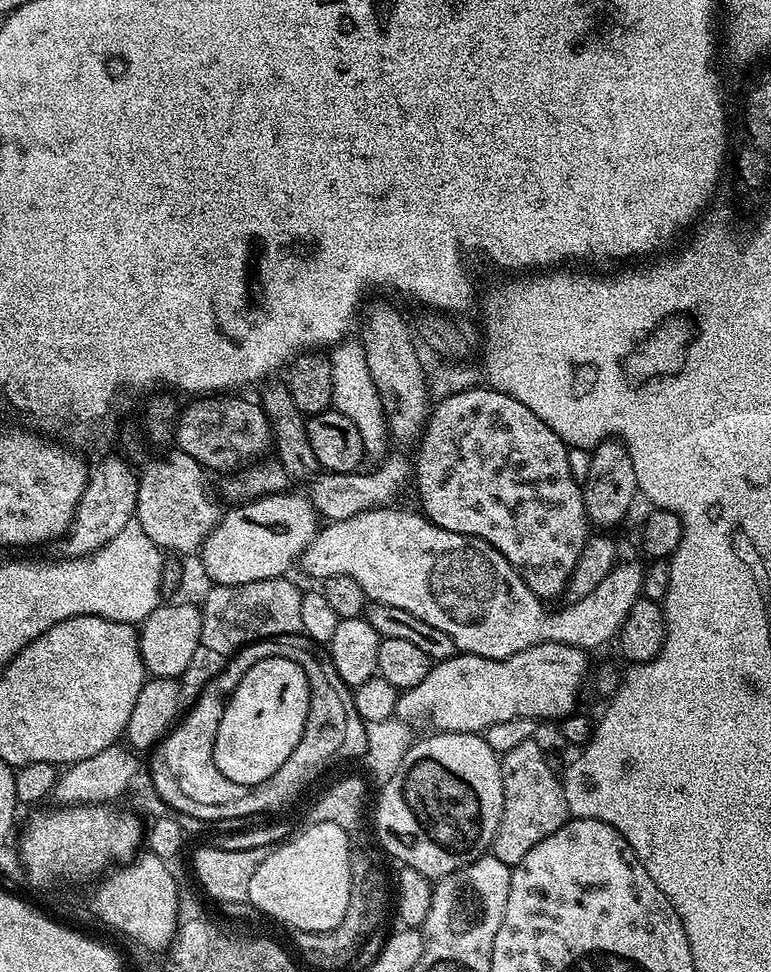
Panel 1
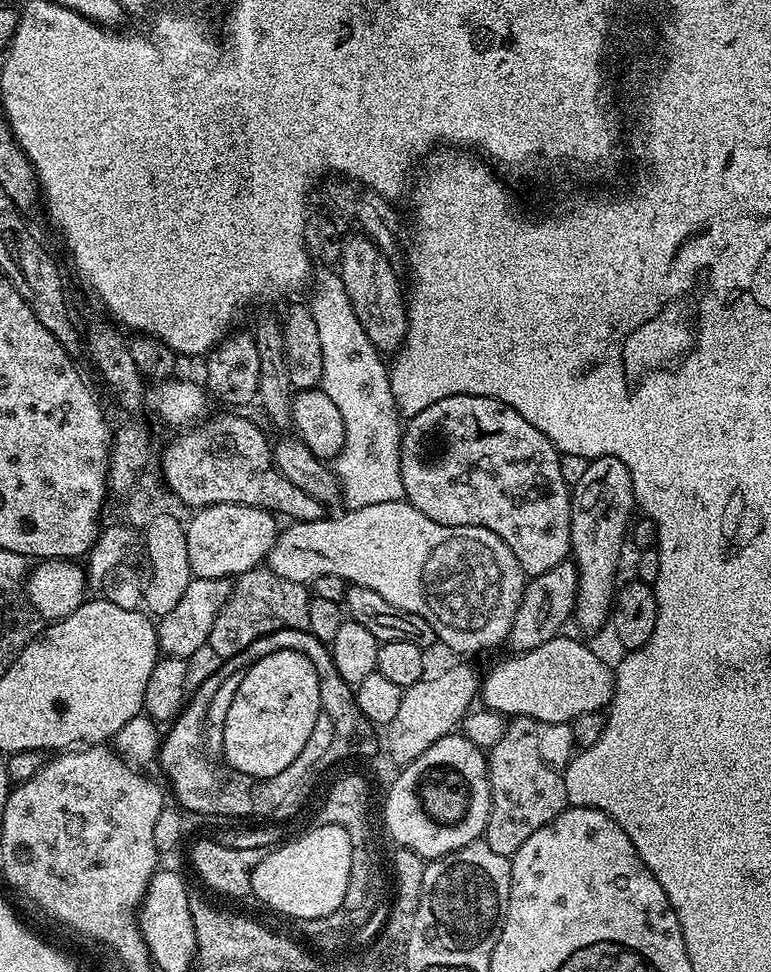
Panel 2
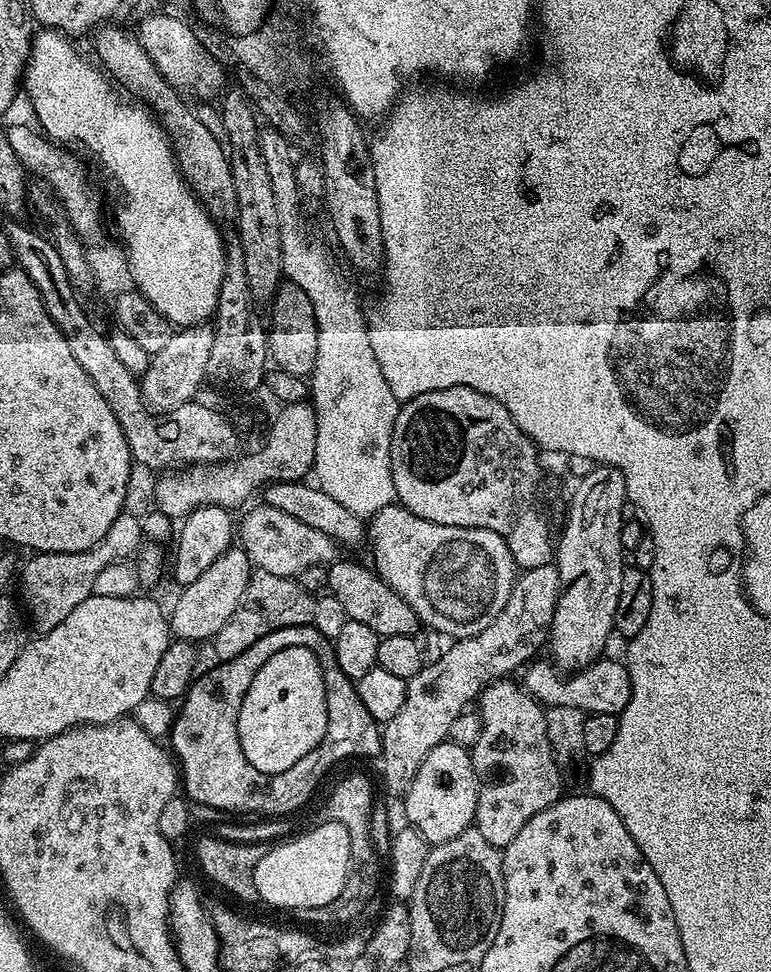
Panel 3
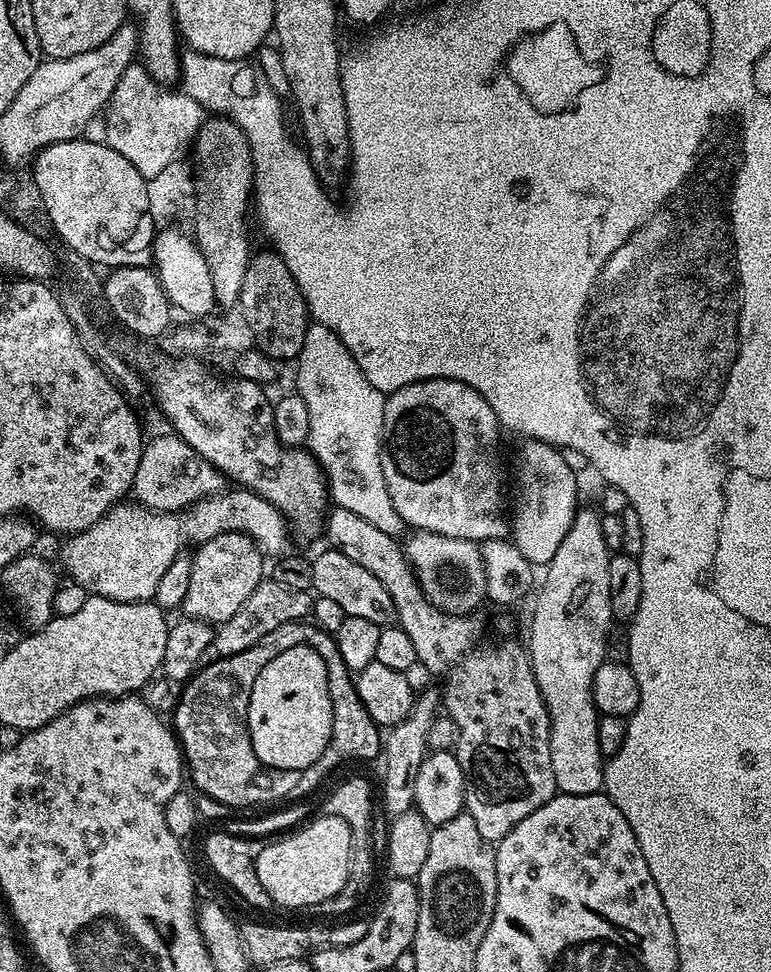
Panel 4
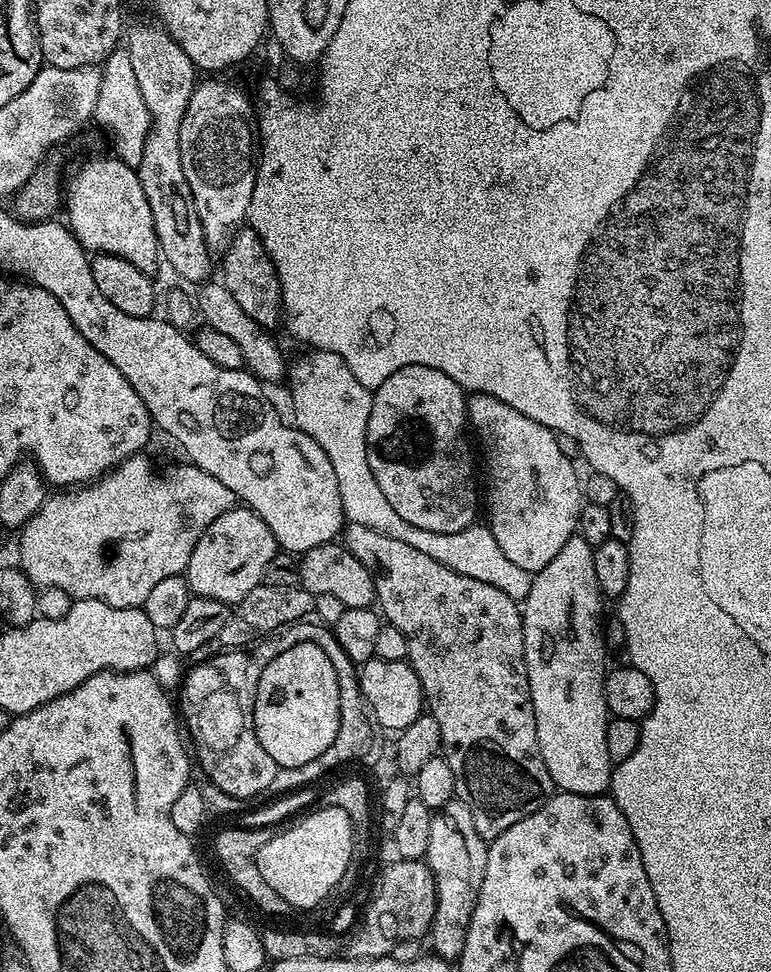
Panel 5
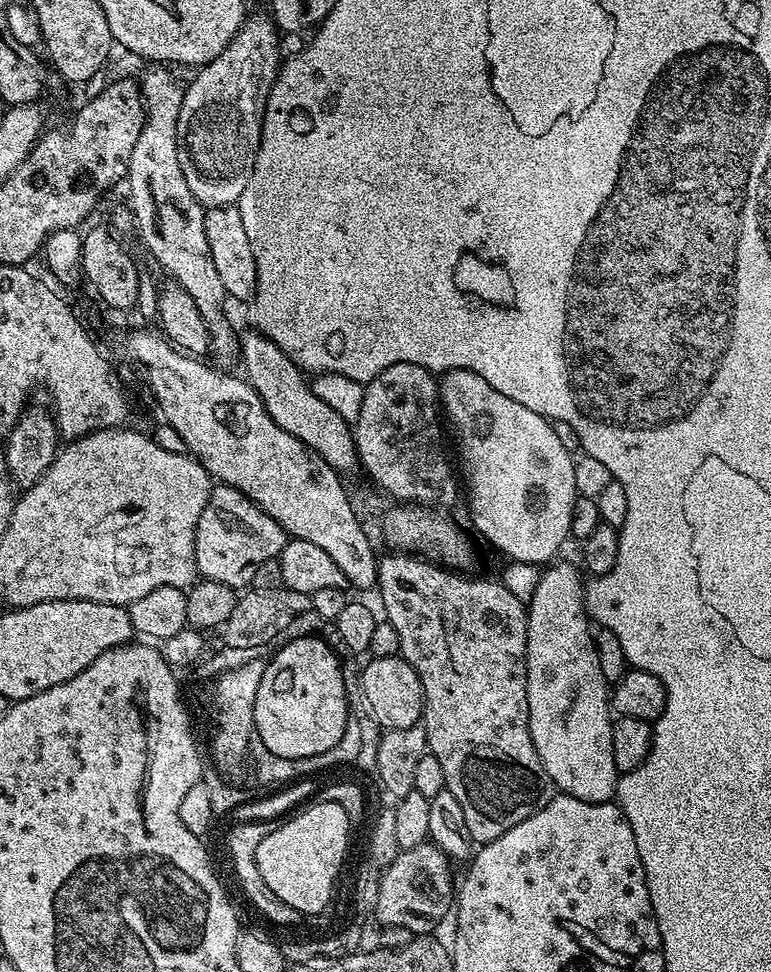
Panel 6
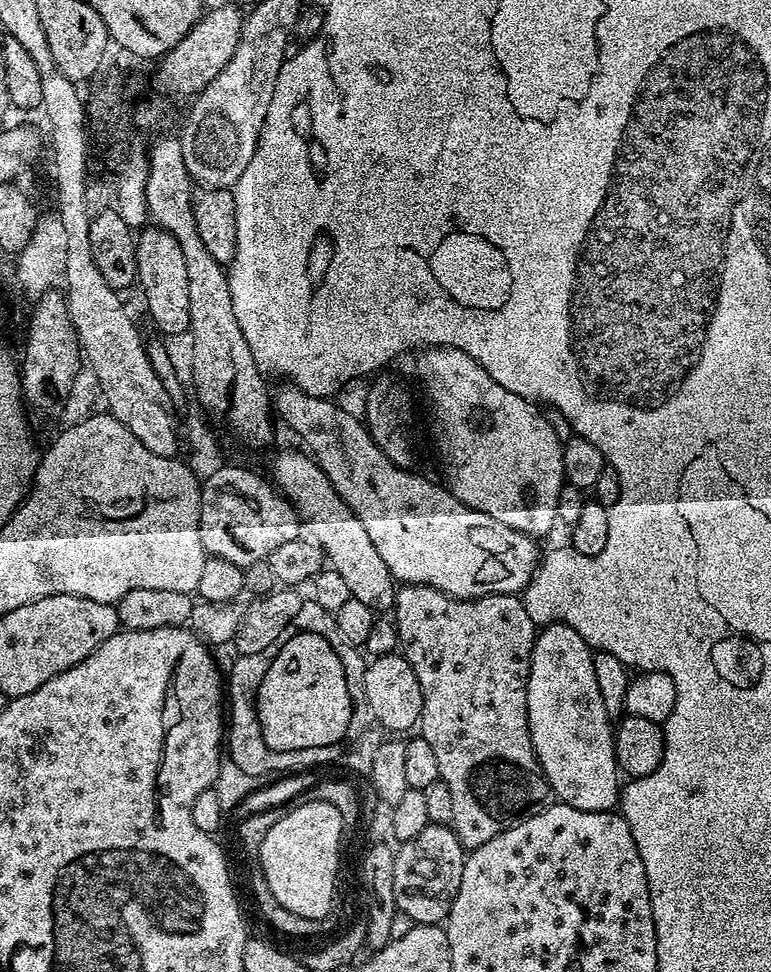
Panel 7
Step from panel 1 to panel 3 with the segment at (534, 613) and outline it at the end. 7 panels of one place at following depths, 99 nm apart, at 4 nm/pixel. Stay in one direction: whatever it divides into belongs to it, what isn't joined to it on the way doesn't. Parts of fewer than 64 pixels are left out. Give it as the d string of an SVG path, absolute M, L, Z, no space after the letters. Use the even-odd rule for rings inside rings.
M263 502L257 503L257 508L249 507L248 513L244 516L244 521L238 524L238 540L252 561L253 569L265 572L266 574L278 574L279 576L299 577L306 566L325 566L332 563L338 556L338 545L336 541L326 538L318 530L313 530L311 526L306 526L303 522L298 522L298 518L290 518L290 514L282 514L282 510L274 510L270 505ZM398 502L378 510L371 517L366 528L366 540L369 545L372 543L374 571L415 610L421 625L428 627L429 624L447 638L461 640L482 634L482 630L502 614L512 593L512 585L516 583L516 562L506 542L494 534L494 530L426 522L426 518L418 518L418 514L406 510Z

